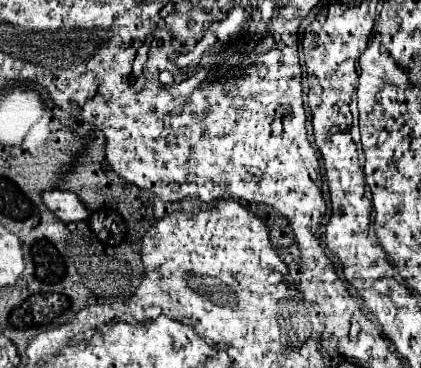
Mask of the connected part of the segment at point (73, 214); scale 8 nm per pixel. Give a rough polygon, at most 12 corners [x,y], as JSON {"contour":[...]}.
{"contour":[[64,190],[40,194],[62,222],[88,220],[88,208]]}

